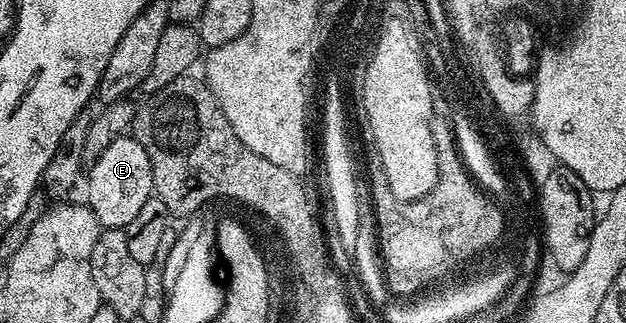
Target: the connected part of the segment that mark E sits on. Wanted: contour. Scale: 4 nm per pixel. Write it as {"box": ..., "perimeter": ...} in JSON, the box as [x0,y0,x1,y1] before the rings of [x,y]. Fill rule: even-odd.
{"box":[86,135,153,229],"perimeter":[[[125,135],[114,139],[93,165],[87,166],[88,198],[86,204],[94,211],[101,226],[106,229],[124,229],[133,221],[138,211],[153,196],[152,168],[150,155],[146,155],[146,147],[138,143],[135,137]]]}

